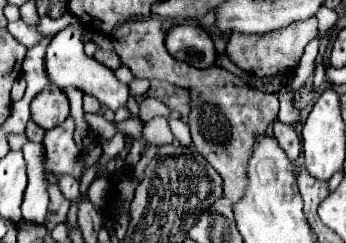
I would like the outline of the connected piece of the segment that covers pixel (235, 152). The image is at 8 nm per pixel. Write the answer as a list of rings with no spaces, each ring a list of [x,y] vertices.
[[[155,17],[133,19],[115,29],[113,45],[121,63],[131,69],[135,77],[161,79],[175,87],[189,91],[189,129],[193,147],[205,161],[223,177],[225,195],[231,201],[239,201],[245,189],[245,161],[249,159],[255,135],[267,131],[267,127],[277,119],[279,101],[273,93],[263,93],[249,87],[243,79],[229,73],[223,67],[197,69],[189,63],[179,63],[165,49],[165,31]]]

